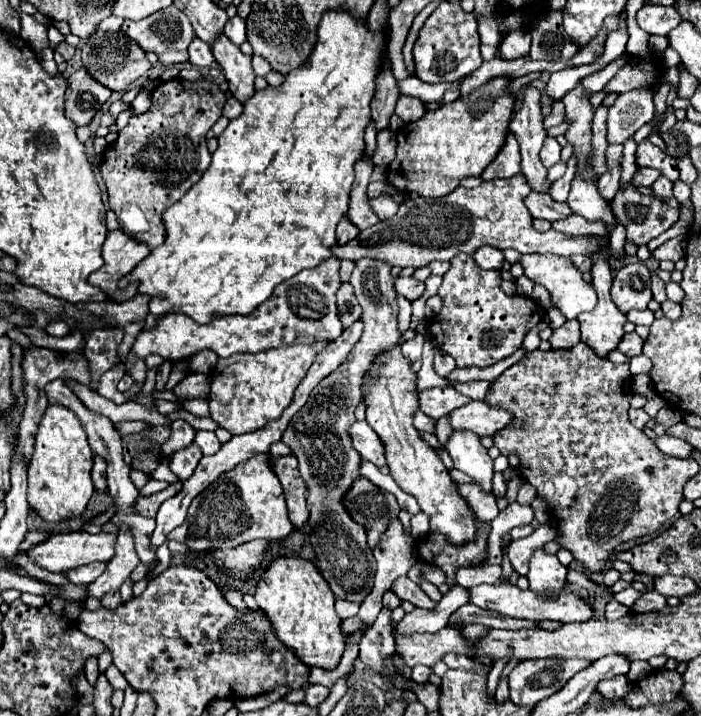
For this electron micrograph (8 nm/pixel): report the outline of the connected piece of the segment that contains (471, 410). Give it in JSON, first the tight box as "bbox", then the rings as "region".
{"bbox":[449,401,511,437],"region":[[[471,401],[449,415],[449,423],[455,431],[473,431],[479,437],[483,435],[495,435],[499,429],[503,429],[509,421],[511,415],[501,409],[489,407],[485,401]]]}

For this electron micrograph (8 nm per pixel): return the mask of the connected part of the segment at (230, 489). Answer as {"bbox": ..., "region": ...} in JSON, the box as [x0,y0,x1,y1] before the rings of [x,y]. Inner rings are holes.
{"bbox":[167,453,293,549],"region":[[[261,453],[221,473],[189,507],[189,515],[181,527],[173,529],[167,539],[185,543],[189,549],[223,549],[237,547],[253,539],[283,539],[293,531],[287,517],[281,483],[273,473],[271,457]]]}

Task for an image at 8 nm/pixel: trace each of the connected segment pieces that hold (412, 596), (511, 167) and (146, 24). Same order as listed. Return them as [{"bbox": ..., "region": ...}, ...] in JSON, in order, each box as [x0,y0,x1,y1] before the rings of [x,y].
[{"bbox":[391,577,437,609],"region":[[[401,577],[393,587],[391,591],[395,591],[399,595],[399,599],[405,599],[405,601],[411,601],[415,607],[423,607],[423,609],[435,609],[437,603],[429,599],[429,595],[415,583],[411,581],[409,577]]]},{"bbox":[481,133,519,179],"region":[[[507,133],[503,149],[499,149],[497,157],[487,165],[487,169],[481,173],[481,179],[497,179],[497,177],[513,177],[519,173],[519,145],[513,137],[513,133]]]},{"bbox":[121,7,195,67],"region":[[[167,7],[167,9],[161,9],[141,21],[127,21],[121,25],[121,31],[131,37],[133,41],[139,43],[139,47],[149,53],[157,53],[159,55],[159,61],[169,67],[169,65],[179,65],[179,63],[187,63],[189,61],[189,55],[187,55],[187,47],[191,43],[191,39],[195,37],[193,29],[191,29],[191,23],[187,21],[187,17],[175,7]]]}]

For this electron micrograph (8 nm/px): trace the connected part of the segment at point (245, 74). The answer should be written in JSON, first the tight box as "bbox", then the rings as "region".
{"bbox":[211,37,255,105],"region":[[[227,37],[215,41],[215,47],[211,45],[211,51],[215,61],[223,67],[231,95],[239,99],[241,105],[245,105],[255,93],[255,73],[251,67],[251,57],[243,55],[237,45],[231,45],[231,41],[227,41]]]}

